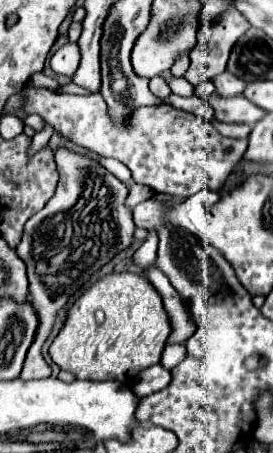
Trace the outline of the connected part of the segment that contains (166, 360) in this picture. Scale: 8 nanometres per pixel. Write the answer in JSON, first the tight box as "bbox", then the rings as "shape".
{"bbox":[161,345,185,369],"shape":[[[167,345],[163,351],[163,357],[161,357],[161,365],[165,369],[173,369],[183,359],[185,359],[185,345]]]}

